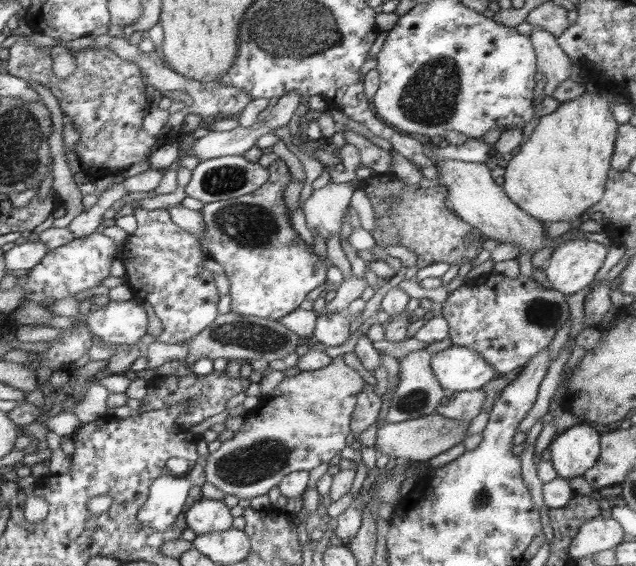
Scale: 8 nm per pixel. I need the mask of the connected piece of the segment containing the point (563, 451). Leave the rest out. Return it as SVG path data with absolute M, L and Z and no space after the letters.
M579 422L558 432L548 448L551 464L558 476L571 480L575 476L583 476L598 462L601 434L589 422Z

